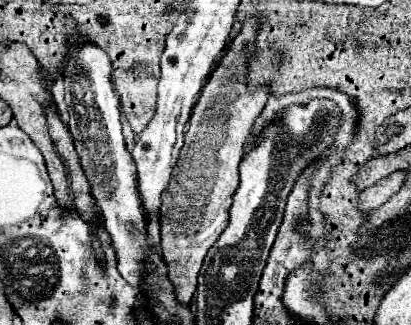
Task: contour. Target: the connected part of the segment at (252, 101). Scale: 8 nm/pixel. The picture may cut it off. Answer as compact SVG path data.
M246 19L230 51L202 87L202 95L184 135L184 147L180 149L180 157L172 173L172 183L164 193L160 209L162 253L174 285L176 301L186 307L194 303L196 277L204 255L228 225L228 211L238 189L238 165L244 157L244 147L250 141L252 125L268 101L266 87L250 93L244 77L246 61L254 51L254 39L260 29L258 25L260 21Z

